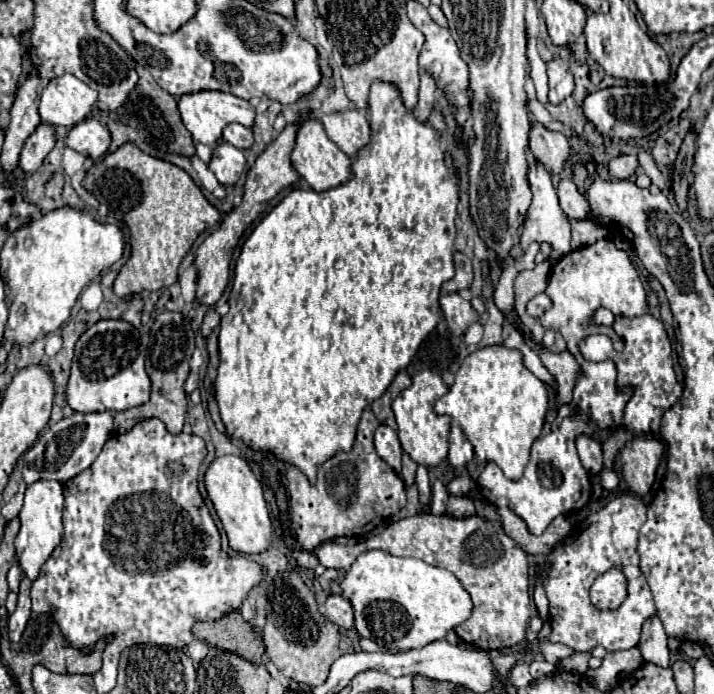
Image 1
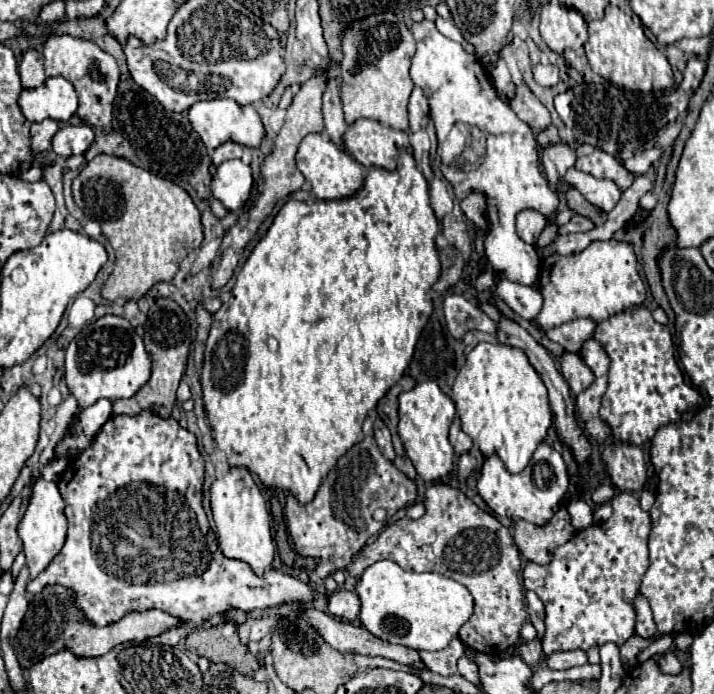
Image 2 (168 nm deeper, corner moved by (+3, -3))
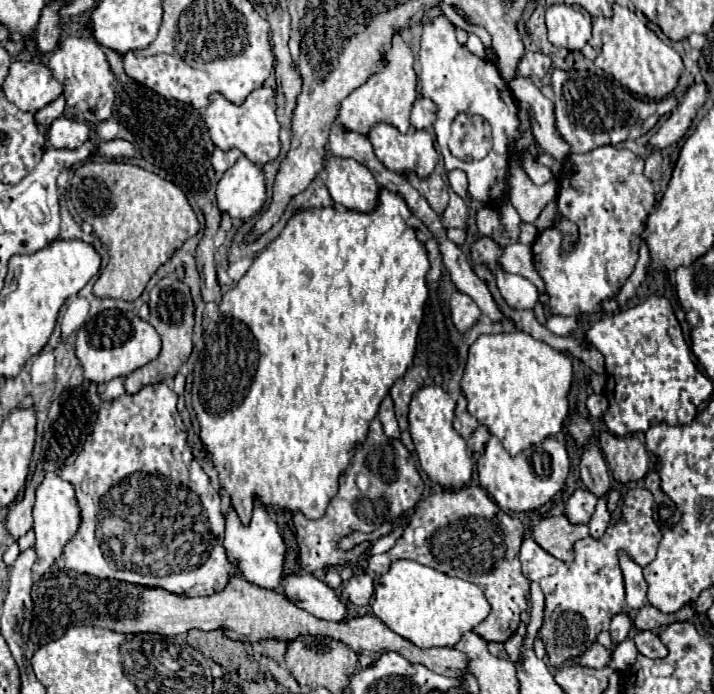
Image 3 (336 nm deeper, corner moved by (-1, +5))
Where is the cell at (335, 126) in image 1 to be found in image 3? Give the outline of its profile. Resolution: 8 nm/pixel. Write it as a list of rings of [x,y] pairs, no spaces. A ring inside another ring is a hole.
[[[378,123],[370,135],[368,135],[372,147],[374,147],[374,153],[376,157],[394,173],[398,175],[406,175],[408,171],[410,173],[416,173],[420,179],[422,177],[428,177],[434,167],[438,165],[438,155],[436,155],[436,149],[434,149],[434,139],[428,131],[418,131],[418,129],[410,129],[406,135],[400,135],[392,125],[386,125],[386,123]]]

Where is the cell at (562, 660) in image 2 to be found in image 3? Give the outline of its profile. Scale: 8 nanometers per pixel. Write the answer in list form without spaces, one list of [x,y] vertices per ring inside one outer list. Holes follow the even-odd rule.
[[[594,643],[580,659],[574,659],[574,661],[580,663],[580,665],[586,665],[586,667],[602,669],[602,667],[608,665],[610,655],[612,655],[612,649],[606,649],[606,647],[602,647],[600,643]]]

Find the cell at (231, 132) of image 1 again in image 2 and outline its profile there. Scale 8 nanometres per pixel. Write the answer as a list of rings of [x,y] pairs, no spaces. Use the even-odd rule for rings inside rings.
[[[226,141],[220,147],[214,149],[212,153],[212,161],[214,165],[220,165],[224,159],[234,159],[234,157],[242,157],[242,145],[234,143],[234,141]]]

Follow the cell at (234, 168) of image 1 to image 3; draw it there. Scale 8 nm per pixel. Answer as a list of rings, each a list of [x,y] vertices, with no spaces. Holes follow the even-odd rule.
[[[242,155],[236,165],[222,175],[216,197],[220,213],[228,213],[232,219],[250,219],[266,203],[264,173]]]

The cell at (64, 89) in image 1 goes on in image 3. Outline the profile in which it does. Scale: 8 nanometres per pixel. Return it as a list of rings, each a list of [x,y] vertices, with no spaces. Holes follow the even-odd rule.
[[[12,61],[8,75],[2,83],[2,91],[10,103],[20,111],[36,113],[58,95],[62,95],[60,83],[54,79],[50,69],[38,61]]]

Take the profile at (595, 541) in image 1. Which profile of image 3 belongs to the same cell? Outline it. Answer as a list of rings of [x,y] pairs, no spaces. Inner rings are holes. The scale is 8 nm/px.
[[[632,489],[622,501],[622,519],[610,525],[600,541],[592,537],[576,543],[576,559],[562,563],[544,551],[532,537],[522,541],[518,559],[522,573],[536,581],[546,597],[544,623],[538,631],[548,655],[548,663],[558,669],[568,659],[580,657],[594,641],[600,631],[608,631],[610,619],[624,609],[624,579],[618,565],[618,549],[628,549],[638,565],[648,565],[656,557],[658,543],[662,539],[660,525],[654,519],[654,497],[648,489]]]

